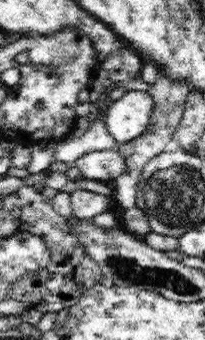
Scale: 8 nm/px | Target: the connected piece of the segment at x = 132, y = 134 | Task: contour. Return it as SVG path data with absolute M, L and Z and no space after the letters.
M129 88L122 97L109 103L105 127L118 143L131 141L147 129L153 107L153 98L145 88Z

